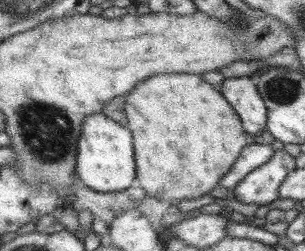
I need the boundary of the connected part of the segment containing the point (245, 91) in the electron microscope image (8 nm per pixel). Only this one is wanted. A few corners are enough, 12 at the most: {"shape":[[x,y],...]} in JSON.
{"shape":[[247,76],[220,92],[250,135],[267,125],[267,106]]}

